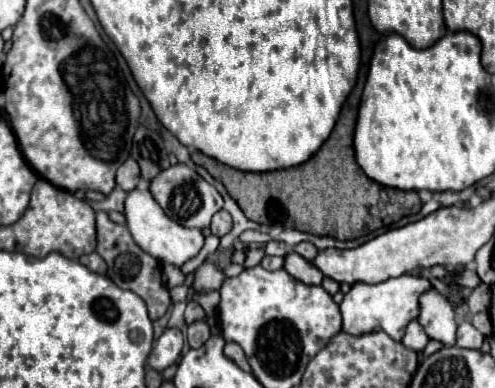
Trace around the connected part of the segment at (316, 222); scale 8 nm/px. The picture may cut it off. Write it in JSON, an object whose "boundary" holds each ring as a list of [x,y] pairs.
{"boundary":[[[357,86],[347,102],[343,104],[341,118],[331,132],[329,140],[321,146],[321,150],[307,160],[305,164],[281,172],[237,172],[217,160],[193,150],[191,160],[197,166],[203,166],[211,176],[223,182],[229,196],[239,204],[239,208],[249,216],[249,220],[257,224],[287,224],[289,228],[299,228],[301,232],[309,232],[315,236],[329,236],[337,240],[351,240],[381,226],[391,226],[399,222],[403,216],[417,214],[421,210],[421,200],[415,192],[401,192],[397,188],[385,188],[373,180],[369,180],[359,164],[355,162],[353,152],[353,128],[355,128],[355,112],[361,98],[361,86]]]}

